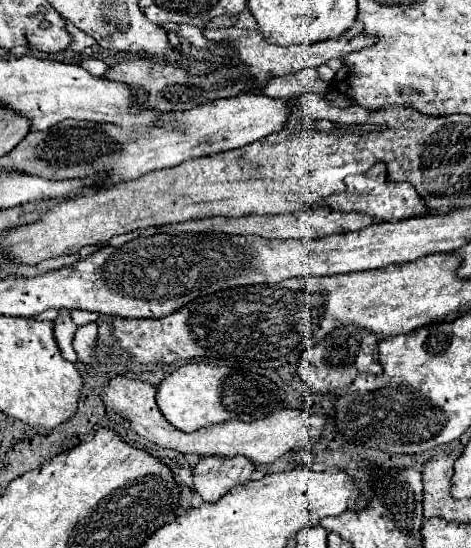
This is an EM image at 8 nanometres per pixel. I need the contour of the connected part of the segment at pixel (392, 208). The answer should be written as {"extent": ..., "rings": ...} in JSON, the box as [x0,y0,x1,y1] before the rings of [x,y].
{"extent":[325,162,429,222],"rings":[[[383,162],[371,168],[369,178],[365,178],[365,184],[357,182],[355,186],[347,186],[347,190],[341,192],[341,196],[333,196],[331,200],[327,200],[325,206],[331,206],[333,210],[341,210],[341,212],[367,212],[369,216],[375,216],[381,222],[395,222],[395,220],[421,216],[429,212],[411,184],[387,180],[387,168]]]}

